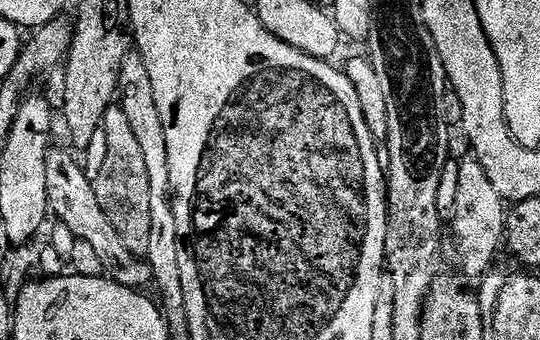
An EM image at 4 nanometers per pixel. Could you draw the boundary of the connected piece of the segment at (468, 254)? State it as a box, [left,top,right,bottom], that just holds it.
[451,154,507,278]

